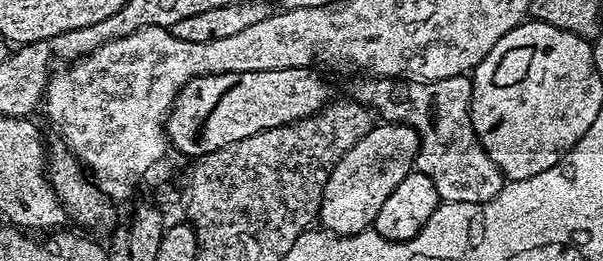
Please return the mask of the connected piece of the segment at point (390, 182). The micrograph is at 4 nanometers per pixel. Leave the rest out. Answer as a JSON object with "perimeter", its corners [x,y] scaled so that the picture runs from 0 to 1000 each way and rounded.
{"perimeter":[[[620,475],[619,498],[602,517],[549,655],[532,751],[531,874],[561,908],[580,908],[614,874],[635,778],[642,778],[642,747],[668,701],[677,663],[687,659],[693,579],[692,510],[678,479]]]}

